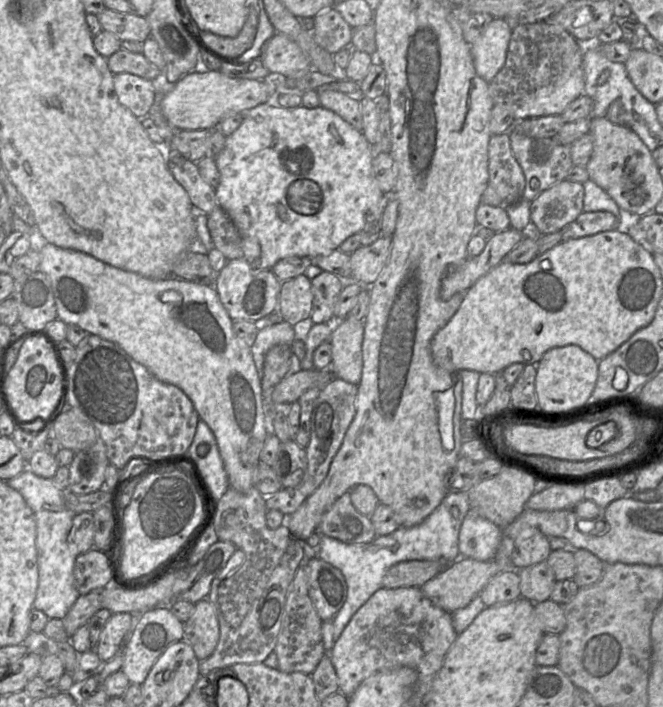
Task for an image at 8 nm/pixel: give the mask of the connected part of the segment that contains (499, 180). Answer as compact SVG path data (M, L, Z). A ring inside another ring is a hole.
M509 133L491 136L488 158L488 185L494 188L502 200L502 205L522 199L526 179L512 153Z

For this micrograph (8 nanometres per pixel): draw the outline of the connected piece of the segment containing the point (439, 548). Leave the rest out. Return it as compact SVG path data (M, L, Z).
M467 492L448 493L439 506L420 524L400 527L393 533L376 536L369 543L346 544L335 538L321 535L319 558L341 571L347 584L346 600L332 619L333 640L338 640L353 615L380 588L387 570L393 565L411 560L446 560L455 562L462 557L458 538L462 522L470 509Z

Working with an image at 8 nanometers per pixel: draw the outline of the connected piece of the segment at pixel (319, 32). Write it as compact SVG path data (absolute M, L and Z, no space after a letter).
M334 7L314 17L311 32L315 42L331 54L351 45L352 27Z

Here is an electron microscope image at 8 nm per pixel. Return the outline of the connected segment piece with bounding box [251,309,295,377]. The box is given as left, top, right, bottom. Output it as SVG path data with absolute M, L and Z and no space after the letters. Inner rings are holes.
M278 309L256 321L256 323L258 323L259 330L251 347L251 352L256 369L261 377L264 358L268 350L277 344L292 345L295 335L293 326L283 321Z

